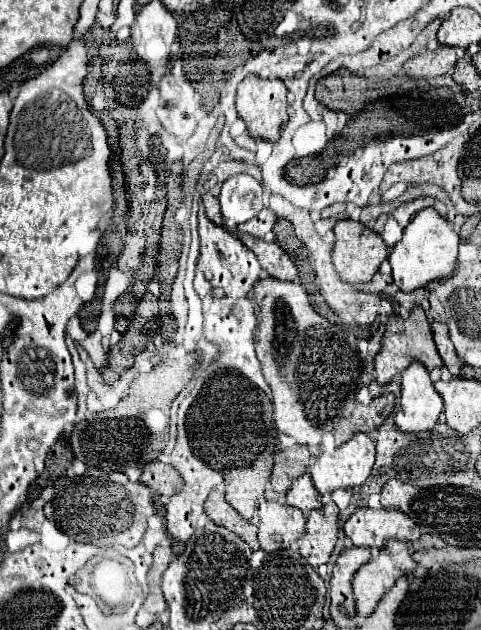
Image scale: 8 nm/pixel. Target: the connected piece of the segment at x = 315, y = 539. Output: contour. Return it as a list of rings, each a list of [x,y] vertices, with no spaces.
[[[326,502],[322,508],[308,514],[308,530],[306,536],[298,540],[300,554],[308,560],[310,566],[318,568],[326,564],[338,534],[338,506],[334,502]]]

